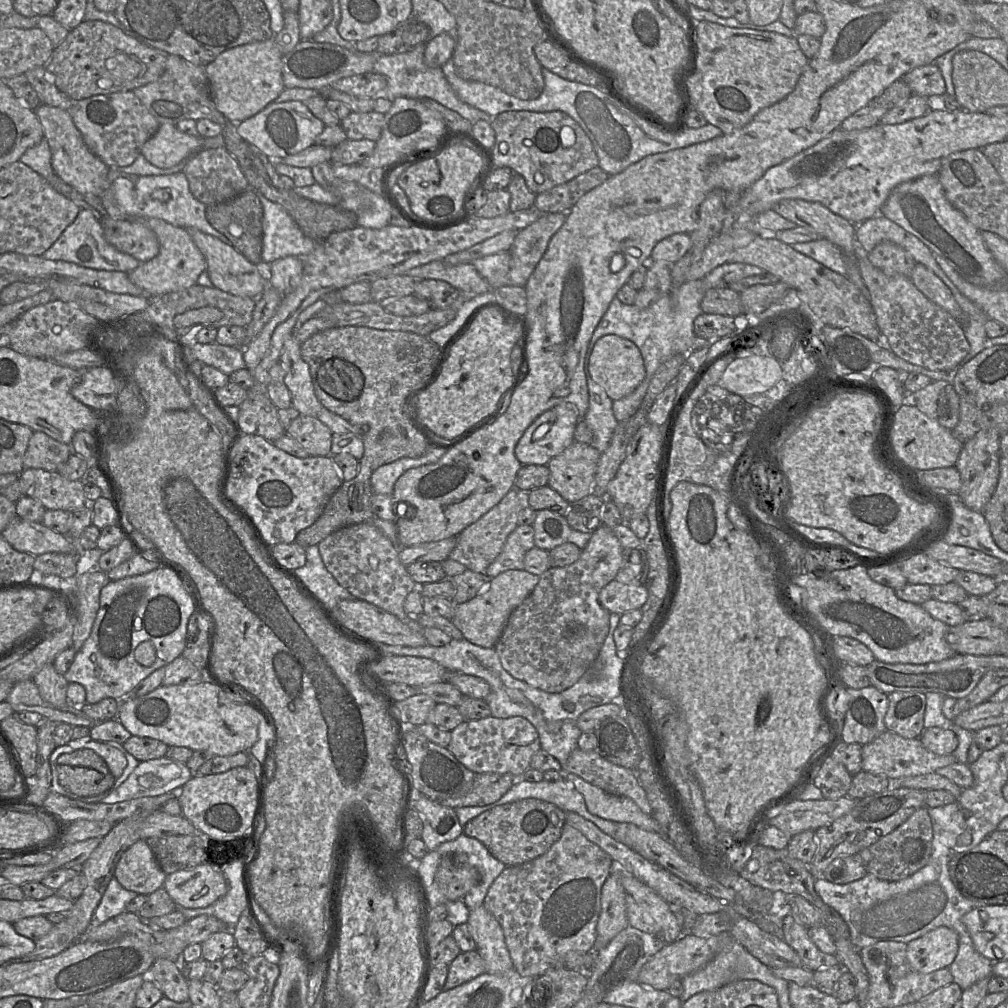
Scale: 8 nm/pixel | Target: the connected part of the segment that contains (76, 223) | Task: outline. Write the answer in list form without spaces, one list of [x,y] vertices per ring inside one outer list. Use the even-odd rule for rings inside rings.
[[[81,209],[75,220],[63,231],[54,244],[46,250],[43,258],[47,260],[62,260],[80,266],[97,270],[110,270],[129,273],[141,263],[133,256],[117,250],[107,243],[103,234],[103,227],[98,219],[98,212]]]

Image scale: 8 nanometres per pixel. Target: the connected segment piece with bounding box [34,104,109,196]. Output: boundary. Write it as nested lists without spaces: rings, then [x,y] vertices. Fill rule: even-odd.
[[[41,104],[34,111],[43,127],[44,138],[50,147],[54,173],[83,194],[101,196],[109,186],[107,180],[109,167],[88,148],[69,110]]]

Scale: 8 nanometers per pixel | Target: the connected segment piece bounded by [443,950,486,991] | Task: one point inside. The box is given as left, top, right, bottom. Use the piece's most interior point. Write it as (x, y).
(466, 966)

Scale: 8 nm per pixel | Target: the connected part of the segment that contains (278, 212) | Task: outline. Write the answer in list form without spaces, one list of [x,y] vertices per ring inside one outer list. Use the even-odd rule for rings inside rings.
[[[257,195],[263,207],[262,271],[280,258],[310,254],[317,241],[307,237],[281,205]]]

